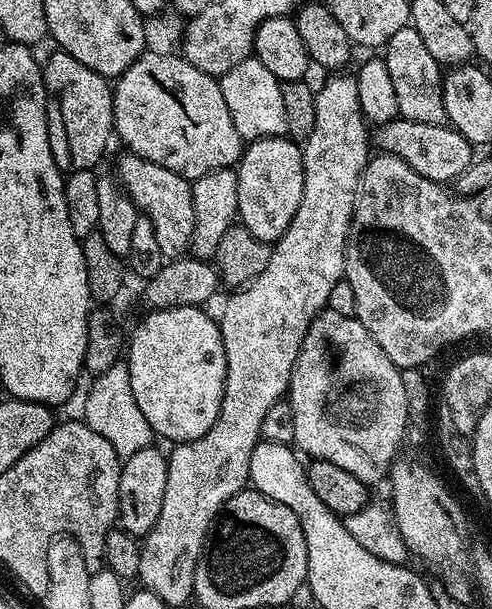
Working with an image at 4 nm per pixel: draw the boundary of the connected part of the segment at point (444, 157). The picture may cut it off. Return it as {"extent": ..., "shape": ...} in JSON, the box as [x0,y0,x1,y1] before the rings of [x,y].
{"extent":[377,119,476,186],"shape":[[[396,119],[377,129],[378,144],[383,153],[406,160],[416,174],[443,186],[468,170],[476,159],[475,149],[456,129],[446,124],[429,124],[415,120]]]}

